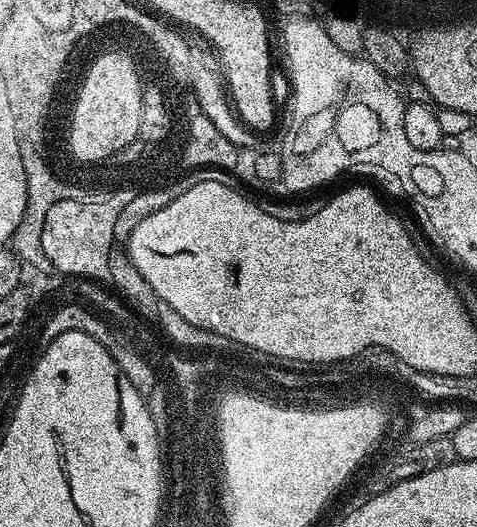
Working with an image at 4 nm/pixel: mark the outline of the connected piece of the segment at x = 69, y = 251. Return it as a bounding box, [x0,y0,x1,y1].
[37,185,132,282]

